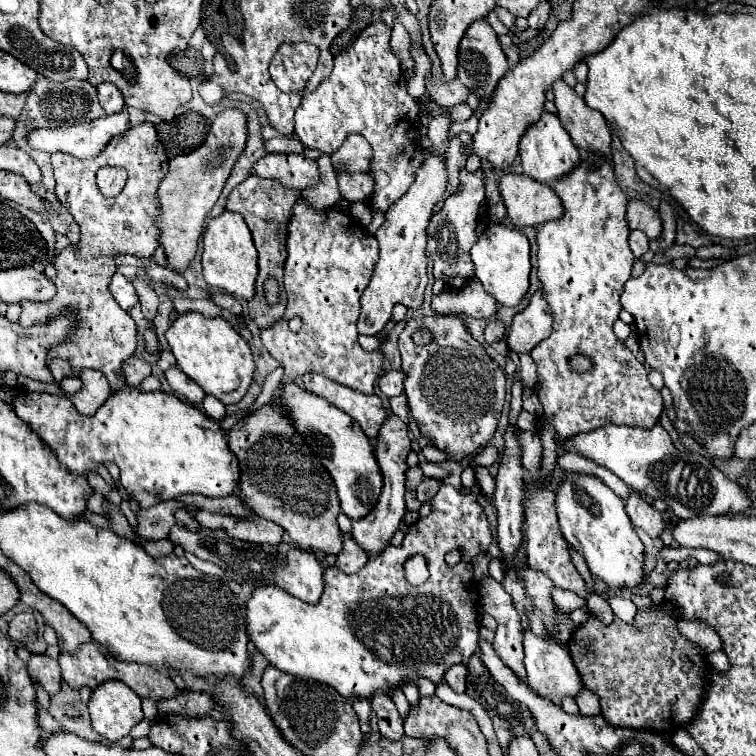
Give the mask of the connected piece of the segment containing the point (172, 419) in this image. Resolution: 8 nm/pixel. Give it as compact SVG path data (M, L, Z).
M126 385L90 417L78 415L68 397L50 393L20 391L12 407L52 447L68 471L88 475L100 463L116 463L124 489L140 507L152 507L156 501L178 495L226 497L238 491L240 467L228 447L226 431L200 407L180 401L172 393L142 393Z

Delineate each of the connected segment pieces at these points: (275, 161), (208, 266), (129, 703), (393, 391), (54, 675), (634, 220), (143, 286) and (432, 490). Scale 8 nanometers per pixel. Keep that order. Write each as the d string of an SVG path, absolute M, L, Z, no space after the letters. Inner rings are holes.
M270 153L262 157L252 173L260 177L272 177L280 181L288 189L302 191L306 187L312 187L318 181L318 165L314 159L306 159L302 155L280 155Z
M224 211L214 219L208 219L208 227L202 235L202 273L208 285L220 287L222 291L242 297L246 301L254 295L254 281L258 275L258 255L250 235L248 225L244 223L242 215Z
M104 681L88 701L92 727L102 737L118 741L128 737L130 729L144 719L142 699L122 681Z
M388 371L386 375L380 377L378 387L386 397L400 395L404 391L404 373L402 371Z
M32 655L28 661L28 673L30 677L44 687L48 695L56 695L62 689L62 675L58 661L46 657L46 655Z
M638 199L628 201L626 219L628 219L630 229L644 231L648 239L656 239L662 233L662 221L660 221L658 211L652 209L650 205L638 201Z
M134 275L130 281L134 283L134 287L136 287L136 291L138 291L140 307L142 307L144 317L146 317L148 321L152 321L152 319L156 317L156 313L158 313L158 303L160 303L156 291L154 291L142 277L138 277L138 275Z
M424 477L424 479L420 481L420 485L416 487L416 497L420 499L420 503L428 503L428 501L436 495L436 491L440 489L440 485L442 485L442 479Z

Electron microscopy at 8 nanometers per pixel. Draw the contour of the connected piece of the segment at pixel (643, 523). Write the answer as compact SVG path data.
M638 495L626 499L626 513L632 519L632 525L644 529L650 537L660 537L666 527L662 513L658 513L654 507L642 501Z

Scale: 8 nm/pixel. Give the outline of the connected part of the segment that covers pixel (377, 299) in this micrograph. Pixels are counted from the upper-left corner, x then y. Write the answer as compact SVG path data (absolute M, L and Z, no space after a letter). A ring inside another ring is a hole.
M440 113L430 119L428 137L434 143L430 149L430 157L416 173L414 185L402 195L388 211L388 219L376 231L376 239L380 243L380 261L374 269L372 281L362 295L362 313L358 317L358 333L362 335L376 335L386 327L392 319L392 309L396 305L406 305L408 309L420 309L424 303L424 289L428 283L426 277L426 229L432 217L432 207L442 199L444 189L448 185L444 159L446 159L446 133L450 129L450 119L446 113Z

